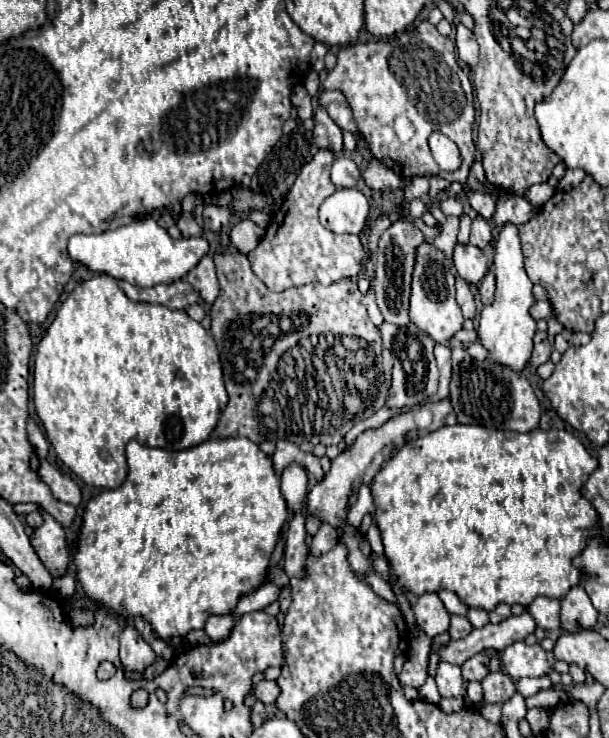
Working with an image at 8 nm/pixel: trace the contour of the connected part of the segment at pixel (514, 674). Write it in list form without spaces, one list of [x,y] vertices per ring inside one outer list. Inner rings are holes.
[[[524,640],[510,644],[502,652],[500,660],[502,660],[502,670],[516,682],[520,678],[544,676],[544,674],[550,674],[552,670],[550,654],[544,652],[540,644],[532,646],[532,644],[526,644]]]

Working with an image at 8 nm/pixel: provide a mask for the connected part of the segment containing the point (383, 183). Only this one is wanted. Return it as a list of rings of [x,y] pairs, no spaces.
[[[374,158],[370,160],[368,168],[362,172],[362,178],[374,190],[396,190],[396,188],[400,188],[400,176],[390,174],[390,170],[386,166],[382,166],[380,162],[376,162]]]

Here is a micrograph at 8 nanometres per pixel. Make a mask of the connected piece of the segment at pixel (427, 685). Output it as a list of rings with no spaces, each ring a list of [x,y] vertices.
[[[428,675],[426,682],[419,688],[419,698],[428,702],[439,704],[442,697],[438,691],[434,677]]]

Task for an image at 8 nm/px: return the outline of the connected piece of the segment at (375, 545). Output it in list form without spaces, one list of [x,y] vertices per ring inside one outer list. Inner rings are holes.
[[[372,522],[372,526],[368,528],[368,542],[370,542],[370,548],[372,548],[372,554],[376,554],[378,558],[382,558],[382,560],[386,560],[386,556],[384,556],[384,546],[382,546],[382,538],[380,538],[380,530],[378,530],[378,526]]]

